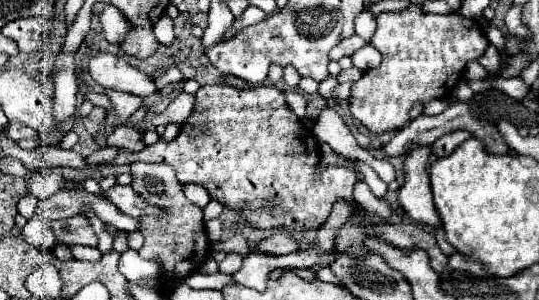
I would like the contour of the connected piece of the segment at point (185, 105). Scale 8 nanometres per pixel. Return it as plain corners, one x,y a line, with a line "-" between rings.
181,91
171,103
169,107
165,109
165,113
161,115
155,115
153,119
149,121
139,121
139,123
133,123
135,127
141,127
141,129
147,129
151,125
161,125
161,123
185,123
189,119
189,115
195,111
195,95
189,95
185,91

